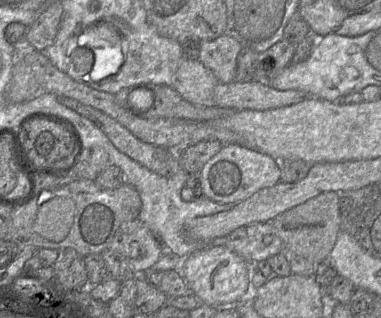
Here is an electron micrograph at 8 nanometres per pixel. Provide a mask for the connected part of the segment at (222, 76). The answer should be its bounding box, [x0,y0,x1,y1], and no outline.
[197,34,241,83]

